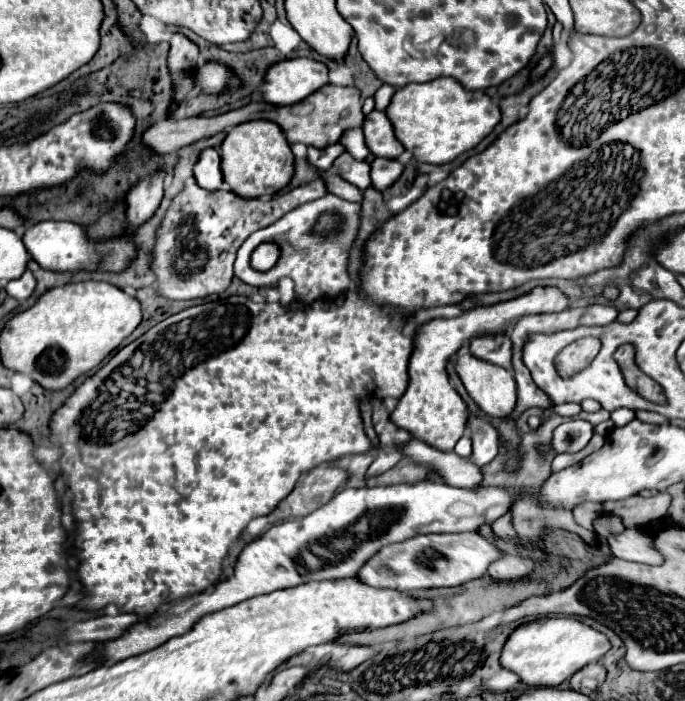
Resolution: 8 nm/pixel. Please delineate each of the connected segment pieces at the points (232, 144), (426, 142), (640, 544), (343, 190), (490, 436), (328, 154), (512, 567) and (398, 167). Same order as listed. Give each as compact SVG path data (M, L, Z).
M252 120L238 124L226 134L226 140L220 146L220 156L224 182L242 198L274 196L286 188L294 176L294 154L276 122Z
M436 78L398 88L386 114L402 146L410 150L418 162L428 164L446 164L462 152L476 148L502 118L498 104L494 104L488 94L466 90L454 78Z
M636 528L610 536L608 544L616 558L624 558L630 562L646 562L646 564L660 564L664 560L664 556L654 546L654 538Z
M320 172L320 174L328 182L328 192L332 192L332 194L348 200L348 202L358 202L358 198L362 198L362 190L356 188L356 186L352 186L346 180L342 180L340 176L336 176L332 172Z
M470 416L468 428L474 432L472 434L474 464L478 468L484 468L486 464L490 464L496 458L496 428L492 422L488 422L480 416Z
M334 144L334 146L326 146L326 148L314 148L308 146L308 162L318 168L318 170L330 170L330 166L334 164L334 160L344 154L346 148L342 144Z
M504 556L496 562L490 564L488 568L488 576L494 580L518 580L524 578L526 574L530 574L530 566L522 560L522 558L512 558L512 556Z
M374 158L374 162L370 164L370 178L372 178L372 186L376 190L386 190L388 186L392 186L400 174L404 172L404 164L392 158Z

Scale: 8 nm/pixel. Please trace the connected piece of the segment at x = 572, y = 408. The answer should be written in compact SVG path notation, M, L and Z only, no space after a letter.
M558 404L556 408L552 408L556 414L560 414L560 416L568 416L568 418L574 418L574 416L578 416L580 414L580 404Z

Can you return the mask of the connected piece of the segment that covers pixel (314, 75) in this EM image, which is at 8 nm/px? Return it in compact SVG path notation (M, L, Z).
M312 58L284 60L266 72L264 102L276 106L290 106L306 100L314 90L330 84L328 66Z

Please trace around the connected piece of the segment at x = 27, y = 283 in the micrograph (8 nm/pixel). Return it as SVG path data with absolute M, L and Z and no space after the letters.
M26 270L22 278L10 280L10 282L6 284L8 296L12 296L12 298L16 298L16 300L20 300L20 302L28 300L28 298L32 296L34 288L36 288L36 278L34 278L34 274L32 274L30 270Z

